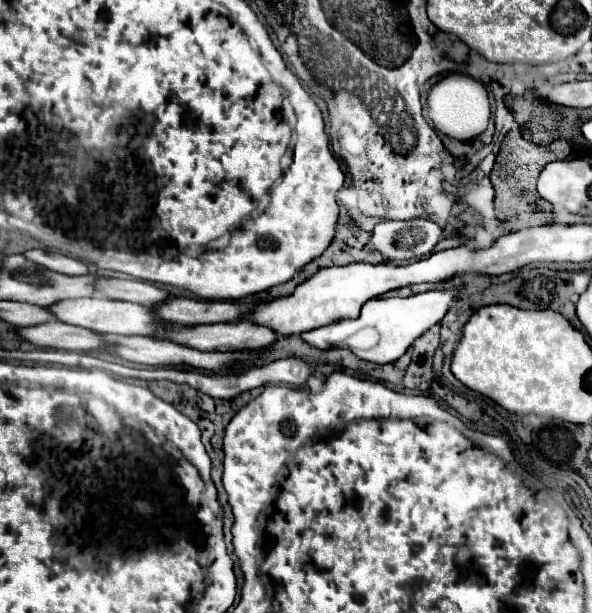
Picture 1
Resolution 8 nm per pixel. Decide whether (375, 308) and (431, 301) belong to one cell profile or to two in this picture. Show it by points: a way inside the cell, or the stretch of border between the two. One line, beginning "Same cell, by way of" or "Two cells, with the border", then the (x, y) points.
Same cell, by way of (403, 310)

